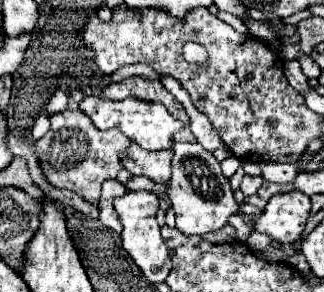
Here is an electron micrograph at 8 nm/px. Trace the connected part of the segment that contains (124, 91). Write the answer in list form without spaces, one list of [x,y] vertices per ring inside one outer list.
[[[128,78],[124,82],[110,84],[104,90],[104,96],[108,100],[138,98],[138,100],[144,100],[144,102],[160,102],[160,104],[164,104],[166,110],[184,124],[182,130],[174,134],[172,142],[194,142],[194,134],[190,132],[190,120],[188,120],[188,114],[186,114],[184,106],[180,102],[176,102],[174,96],[160,82],[152,82],[152,80],[146,80],[146,78]]]

